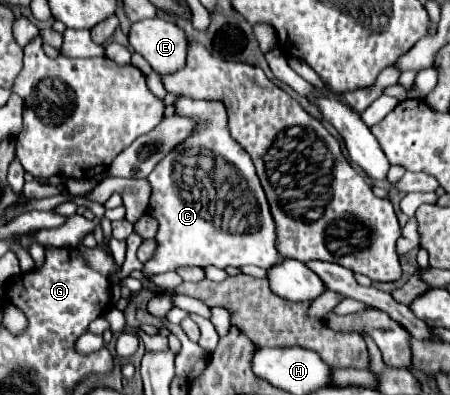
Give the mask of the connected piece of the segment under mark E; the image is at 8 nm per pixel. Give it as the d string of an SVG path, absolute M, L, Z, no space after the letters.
M162 17L136 21L130 27L128 41L160 75L176 73L184 67L188 41L184 31L172 21Z

